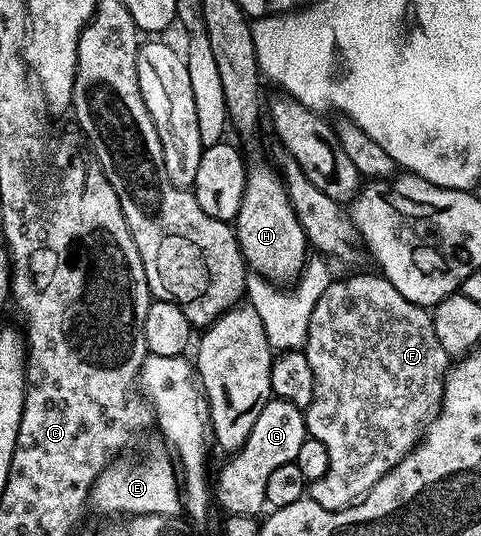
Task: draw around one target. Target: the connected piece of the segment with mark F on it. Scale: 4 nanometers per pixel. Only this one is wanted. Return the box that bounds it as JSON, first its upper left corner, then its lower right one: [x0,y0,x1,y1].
[305,274,449,512]

